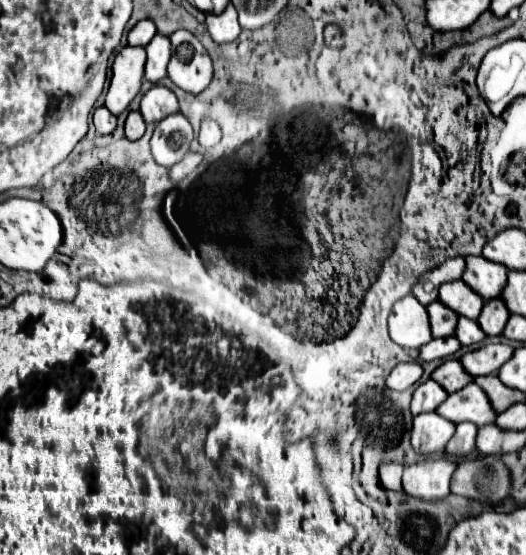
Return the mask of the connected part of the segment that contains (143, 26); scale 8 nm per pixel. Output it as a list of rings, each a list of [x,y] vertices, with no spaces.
[[[145,19],[145,21],[139,21],[131,31],[129,31],[129,45],[133,47],[145,47],[153,37],[155,37],[157,29],[155,29],[155,23]]]

